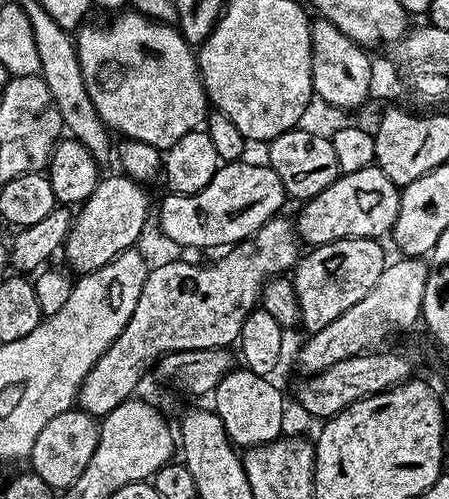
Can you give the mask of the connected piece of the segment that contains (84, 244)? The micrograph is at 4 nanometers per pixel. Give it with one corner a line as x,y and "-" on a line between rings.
116,172
113,178
104,178
101,182
99,179
93,185
92,194
75,211
66,243
67,265
77,275
83,276
102,268
124,250
137,245
136,241
148,222
148,194
144,190
147,189
141,183
123,172

